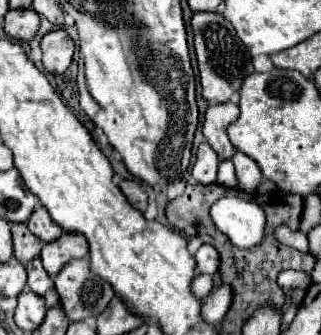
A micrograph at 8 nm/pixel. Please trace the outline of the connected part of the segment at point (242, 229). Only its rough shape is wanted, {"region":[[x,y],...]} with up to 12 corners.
{"region":[[246,198],[210,208],[214,226],[242,250],[264,240],[266,214]]}

